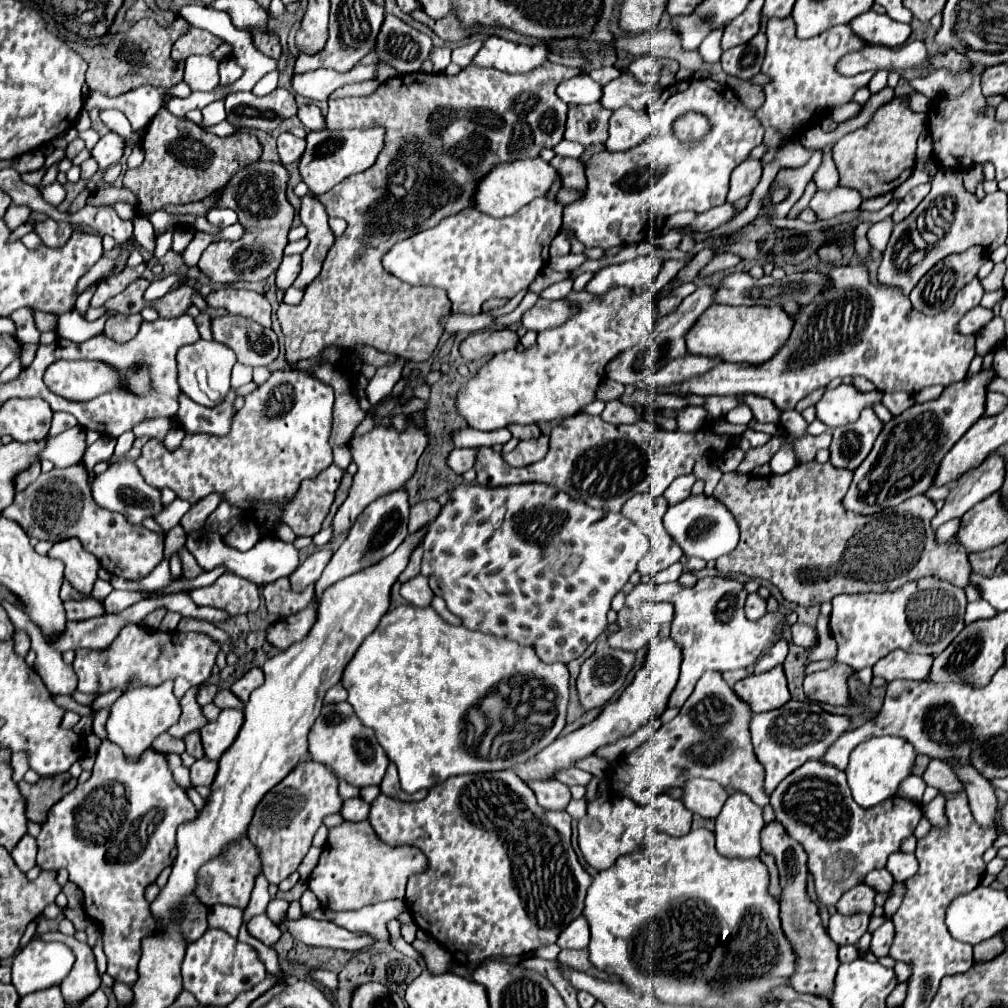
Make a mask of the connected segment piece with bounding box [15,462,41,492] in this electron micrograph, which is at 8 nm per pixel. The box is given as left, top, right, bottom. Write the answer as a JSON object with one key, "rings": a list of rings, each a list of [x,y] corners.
{"rings":[[[33,462],[27,470],[23,470],[23,472],[19,472],[19,474],[15,476],[15,490],[17,490],[17,492],[19,492],[19,490],[25,490],[27,484],[31,484],[39,474],[41,474],[39,462]]]}

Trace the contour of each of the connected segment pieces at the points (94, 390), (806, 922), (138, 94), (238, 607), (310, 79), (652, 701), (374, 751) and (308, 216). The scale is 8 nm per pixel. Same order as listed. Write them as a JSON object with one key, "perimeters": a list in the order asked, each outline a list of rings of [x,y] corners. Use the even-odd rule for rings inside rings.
{"perimeters":[[[[57,360],[45,372],[45,384],[67,400],[87,402],[111,388],[123,386],[123,372],[115,372],[103,362]]],[[[771,822],[761,830],[761,846],[767,854],[775,858],[775,864],[779,870],[781,896],[777,900],[781,908],[781,928],[789,944],[793,944],[795,948],[793,952],[797,956],[795,972],[789,980],[789,986],[801,994],[815,994],[815,996],[827,998],[829,992],[833,990],[833,978],[839,966],[839,960],[837,960],[839,946],[833,944],[833,940],[829,940],[829,934],[821,924],[817,904],[811,902],[811,898],[807,896],[807,854],[799,842],[787,836],[785,828],[779,822]]],[[[185,82],[173,86],[171,90],[155,88],[155,86],[139,86],[139,88],[131,90],[131,92],[125,92],[125,94],[115,96],[115,98],[103,96],[99,92],[87,92],[85,106],[83,108],[87,112],[91,112],[93,108],[99,108],[99,110],[105,110],[105,108],[121,110],[127,116],[127,120],[131,122],[131,128],[137,132],[139,128],[147,126],[149,120],[153,118],[153,114],[161,108],[163,94],[189,96],[191,94],[191,88]]],[[[225,572],[217,578],[215,584],[193,590],[189,596],[197,606],[213,606],[225,610],[231,618],[255,612],[259,608],[259,588],[243,586],[243,580],[233,572]]],[[[359,64],[353,68],[353,72],[333,72],[329,68],[319,68],[301,76],[293,76],[293,92],[299,96],[305,96],[309,100],[327,100],[333,90],[337,90],[343,84],[361,82],[361,80],[373,80],[377,78],[377,64],[363,66]]],[[[671,638],[659,640],[655,644],[649,644],[647,654],[645,654],[645,664],[643,668],[635,674],[633,682],[623,690],[623,696],[613,702],[607,704],[603,708],[603,712],[587,726],[557,738],[553,744],[549,744],[541,754],[533,756],[531,760],[513,766],[513,772],[521,778],[521,780],[545,780],[545,778],[553,778],[553,772],[563,770],[563,768],[571,768],[575,764],[575,760],[585,758],[589,754],[595,754],[597,748],[615,742],[621,736],[627,736],[631,732],[635,732],[637,728],[641,728],[643,724],[647,724],[647,720],[655,714],[661,716],[663,710],[667,708],[667,700],[669,694],[673,692],[677,678],[679,678],[679,666],[681,666],[683,654],[681,654],[681,646],[677,642],[673,642]]],[[[347,702],[339,704],[327,704],[319,718],[315,720],[313,728],[309,730],[309,752],[315,762],[325,764],[339,776],[339,780],[345,780],[347,784],[353,784],[357,788],[381,784],[389,760],[385,758],[385,752],[377,744],[373,730],[365,728],[359,718],[355,716],[353,708]]],[[[305,194],[301,198],[301,222],[307,228],[309,246],[301,254],[301,258],[303,258],[301,274],[297,276],[293,286],[305,290],[319,276],[321,264],[323,264],[329,248],[333,246],[335,236],[327,224],[325,206],[313,194]]]]}

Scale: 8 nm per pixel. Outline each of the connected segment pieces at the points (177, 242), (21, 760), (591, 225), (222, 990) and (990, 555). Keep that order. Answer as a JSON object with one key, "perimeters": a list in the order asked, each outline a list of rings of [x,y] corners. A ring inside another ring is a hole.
{"perimeters":[[[[183,224],[181,228],[177,228],[175,232],[173,232],[173,244],[171,244],[171,250],[173,252],[177,252],[177,254],[181,254],[187,246],[189,246],[189,242],[193,240],[193,236],[195,236],[195,226],[191,226],[191,224]]],[[[23,752],[11,756],[11,770],[13,770],[13,780],[15,780],[15,782],[19,782],[19,780],[23,778],[23,774],[29,770],[29,764],[27,764],[25,760],[27,760],[27,758],[23,756]]],[[[666,68],[662,70],[658,83],[655,85],[651,84],[651,86],[655,86],[653,98],[649,100],[649,104],[647,104],[645,110],[643,110],[648,114],[650,119],[651,134],[649,134],[649,140],[641,142],[637,148],[631,148],[629,152],[609,152],[609,150],[601,150],[601,152],[593,154],[591,160],[589,160],[589,168],[587,168],[587,182],[589,182],[589,186],[587,186],[585,198],[581,198],[581,200],[577,200],[577,202],[565,206],[565,210],[563,210],[563,226],[569,228],[569,230],[573,230],[575,236],[577,236],[577,240],[579,240],[583,246],[597,246],[597,248],[607,250],[607,248],[613,248],[613,246],[637,244],[637,242],[641,242],[649,232],[661,230],[663,224],[665,224],[665,220],[667,220],[671,214],[675,214],[675,212],[691,210],[691,212],[701,214],[701,212],[707,212],[709,208],[721,206],[721,204],[725,202],[727,192],[729,192],[729,178],[731,178],[733,168],[739,166],[743,160],[747,160],[749,152],[751,152],[755,146],[759,146],[759,144],[763,142],[763,132],[765,132],[765,130],[761,128],[761,122],[755,118],[755,112],[749,110],[749,108],[745,108],[743,102],[737,98],[735,92],[731,92],[729,86],[721,86],[721,84],[717,84],[717,82],[711,80],[711,78],[703,78],[703,80],[693,78],[693,80],[683,80],[683,82],[680,82],[675,78],[675,74]],[[685,112],[699,112],[699,114],[703,114],[705,118],[709,118],[709,122],[711,122],[711,132],[709,132],[709,136],[703,136],[699,142],[693,142],[693,144],[681,144],[681,140],[677,140],[677,138],[673,136],[673,122],[675,122],[679,116],[683,116]]],[[[209,928],[199,940],[187,946],[181,964],[181,976],[183,976],[183,990],[191,992],[201,1006],[223,1006],[233,1002],[237,994],[247,992],[255,984],[265,980],[267,970],[259,962],[257,952],[251,946],[239,942],[237,938],[231,938],[223,930]]],[[[999,544],[995,548],[989,548],[983,552],[973,552],[973,554],[969,554],[969,564],[973,564],[973,572],[991,576],[991,574],[995,574],[1005,552],[1007,552],[1007,544]]]]}

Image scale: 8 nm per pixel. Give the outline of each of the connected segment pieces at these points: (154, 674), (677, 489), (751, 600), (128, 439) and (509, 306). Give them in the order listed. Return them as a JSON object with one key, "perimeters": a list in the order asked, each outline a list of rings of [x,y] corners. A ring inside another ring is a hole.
{"perimeters":[[[[127,624],[117,640],[107,650],[77,650],[73,668],[79,678],[79,692],[105,694],[113,688],[157,686],[165,680],[175,682],[175,696],[181,698],[189,688],[203,684],[211,668],[219,646],[213,638],[199,632],[153,632],[141,630],[137,624]]],[[[689,474],[689,476],[679,476],[677,480],[673,480],[673,484],[665,490],[665,500],[669,502],[669,506],[673,506],[673,504],[677,504],[677,502],[681,502],[681,500],[685,500],[685,498],[689,498],[691,496],[691,486],[693,486],[693,482],[695,482],[697,478],[693,476],[693,474]]],[[[749,594],[747,596],[747,604],[745,604],[745,614],[749,620],[757,622],[761,620],[761,616],[765,616],[765,600],[759,594]]],[[[132,431],[126,432],[119,436],[117,438],[114,453],[116,453],[117,455],[124,455],[125,453],[127,453],[131,449],[135,438],[136,437]]],[[[525,288],[524,290],[520,291],[514,298],[509,300],[504,307],[489,311],[487,315],[491,315],[494,317],[500,317],[500,316],[503,316],[503,315],[506,315],[512,312],[519,305],[524,295],[527,293],[527,291],[528,289]]]]}

